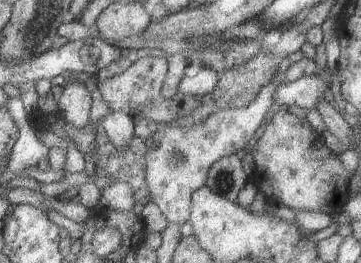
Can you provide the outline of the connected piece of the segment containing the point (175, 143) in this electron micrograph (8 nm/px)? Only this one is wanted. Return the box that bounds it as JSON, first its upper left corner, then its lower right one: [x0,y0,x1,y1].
[140,55,317,224]

